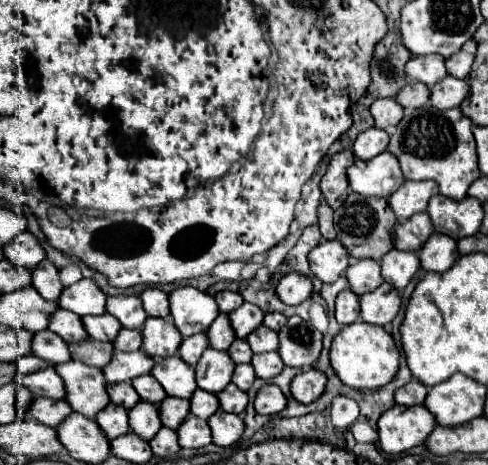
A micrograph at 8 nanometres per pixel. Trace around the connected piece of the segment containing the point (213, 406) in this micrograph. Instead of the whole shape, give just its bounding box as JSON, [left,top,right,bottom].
[190,389,220,419]

